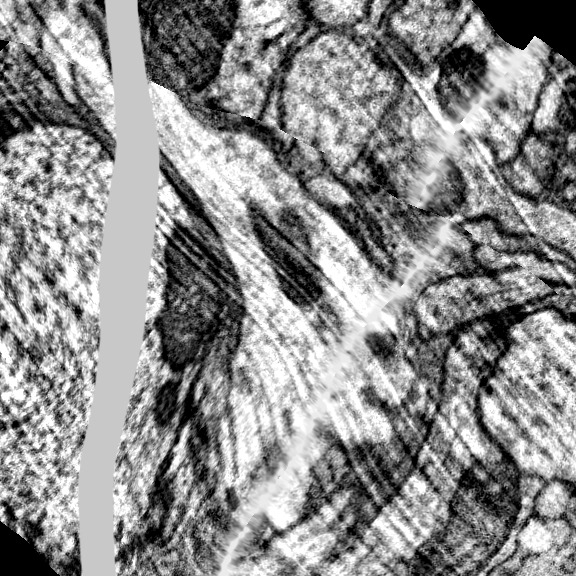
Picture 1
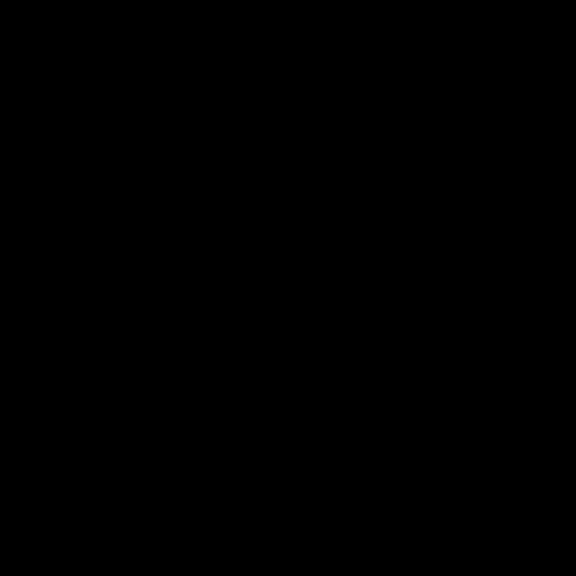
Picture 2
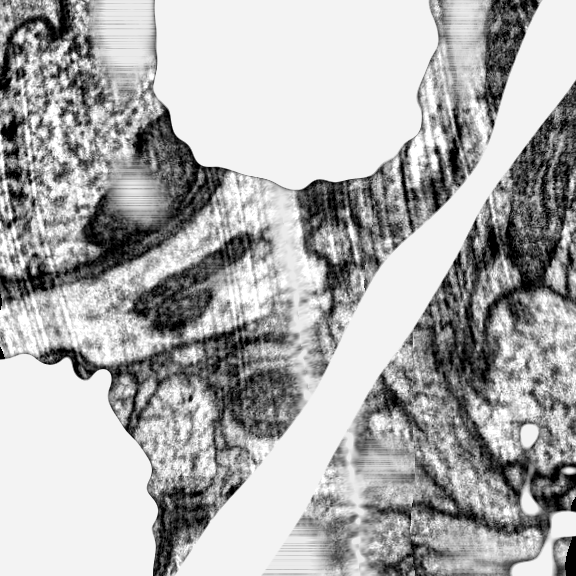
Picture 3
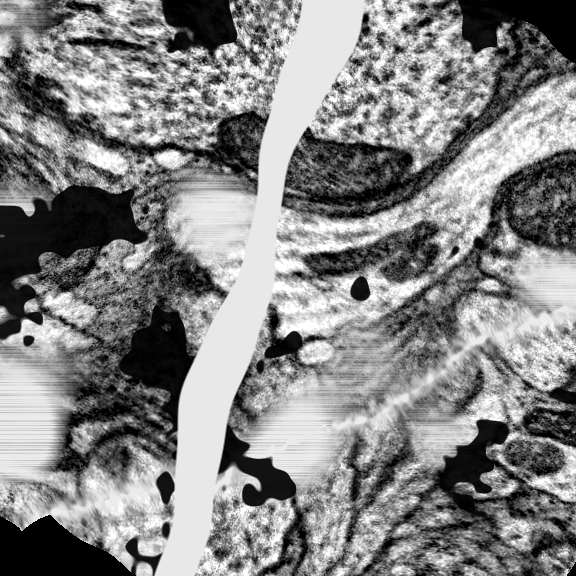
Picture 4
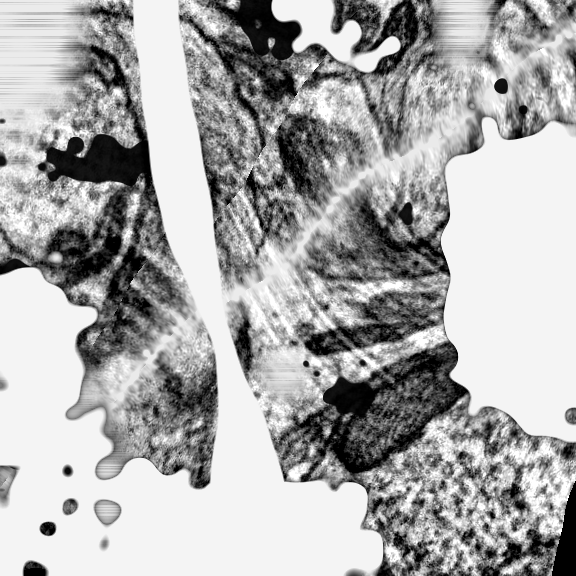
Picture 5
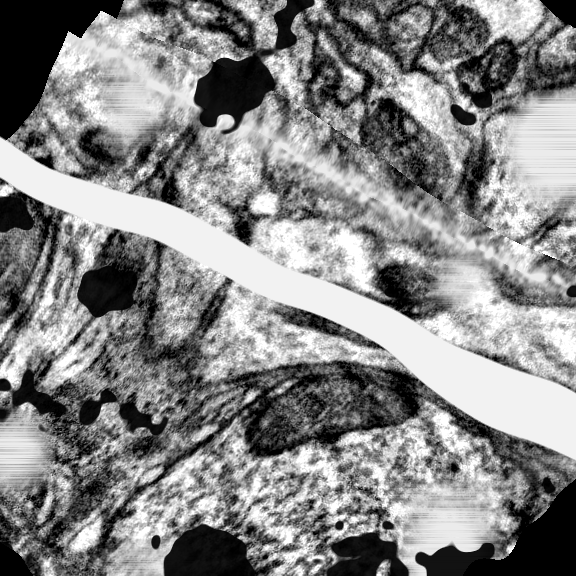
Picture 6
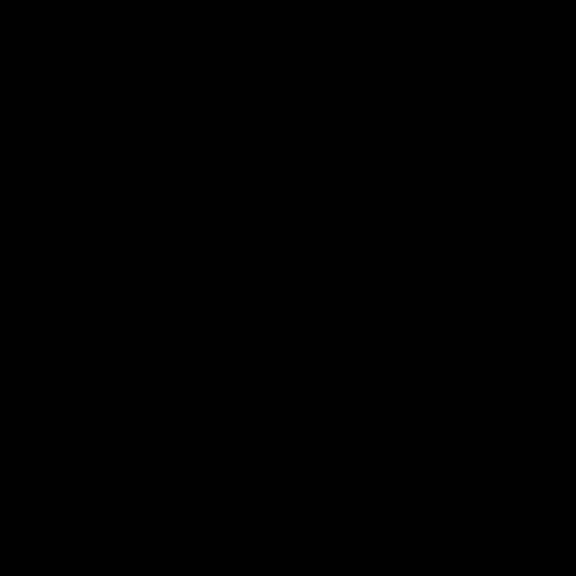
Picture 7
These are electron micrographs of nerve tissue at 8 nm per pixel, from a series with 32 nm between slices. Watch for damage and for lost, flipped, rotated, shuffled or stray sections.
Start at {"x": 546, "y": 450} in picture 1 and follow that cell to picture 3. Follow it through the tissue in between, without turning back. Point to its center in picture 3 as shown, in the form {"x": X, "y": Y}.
{"x": 562, "y": 390}

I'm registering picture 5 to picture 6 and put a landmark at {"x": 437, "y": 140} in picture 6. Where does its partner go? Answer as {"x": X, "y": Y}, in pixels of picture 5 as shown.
{"x": 355, "y": 140}

